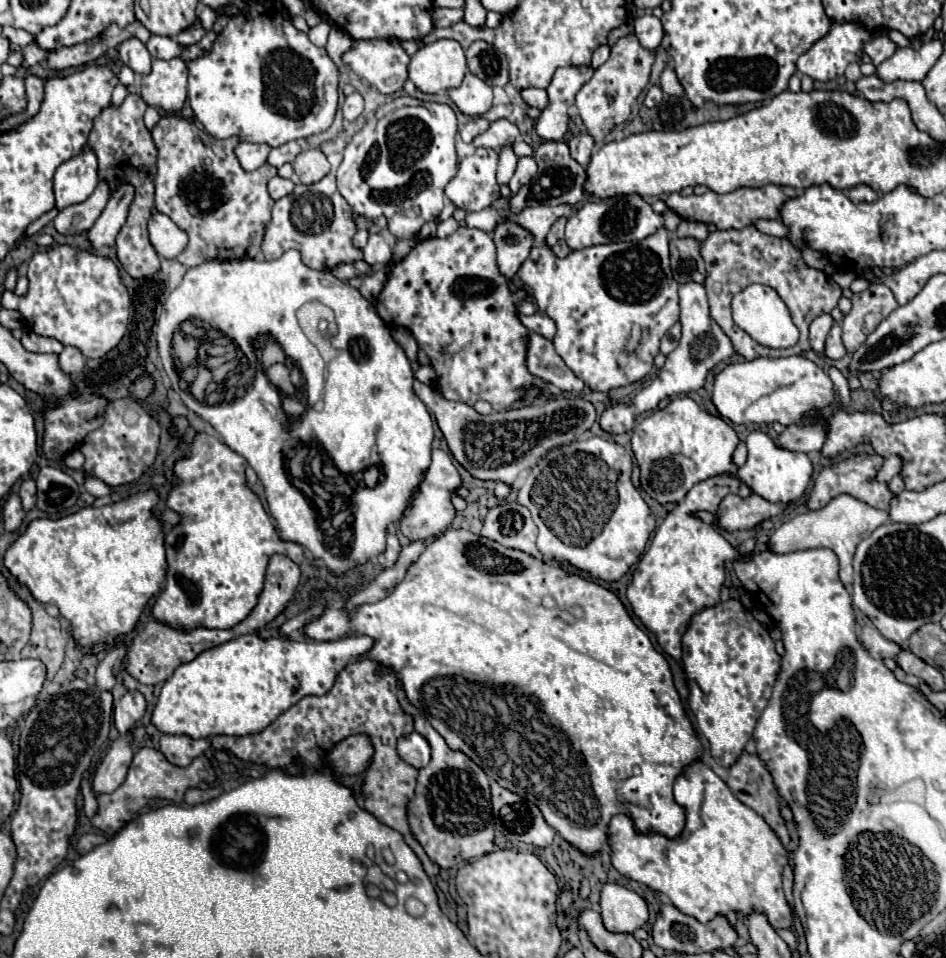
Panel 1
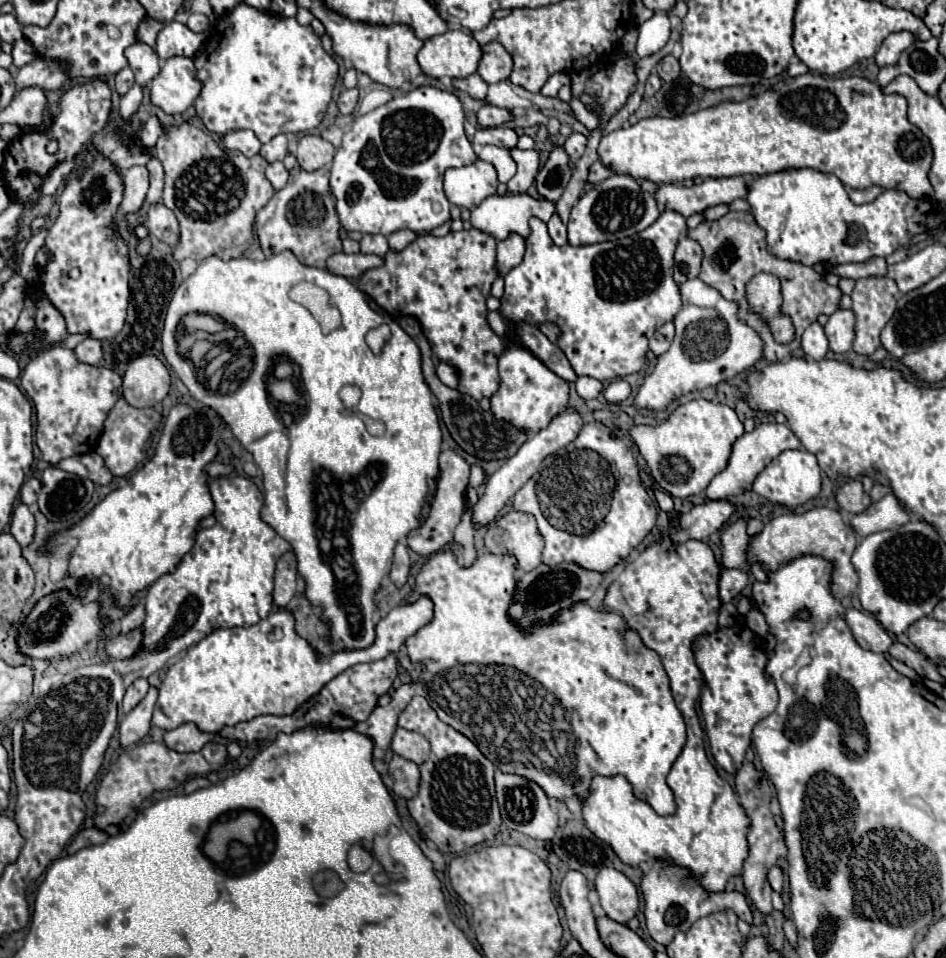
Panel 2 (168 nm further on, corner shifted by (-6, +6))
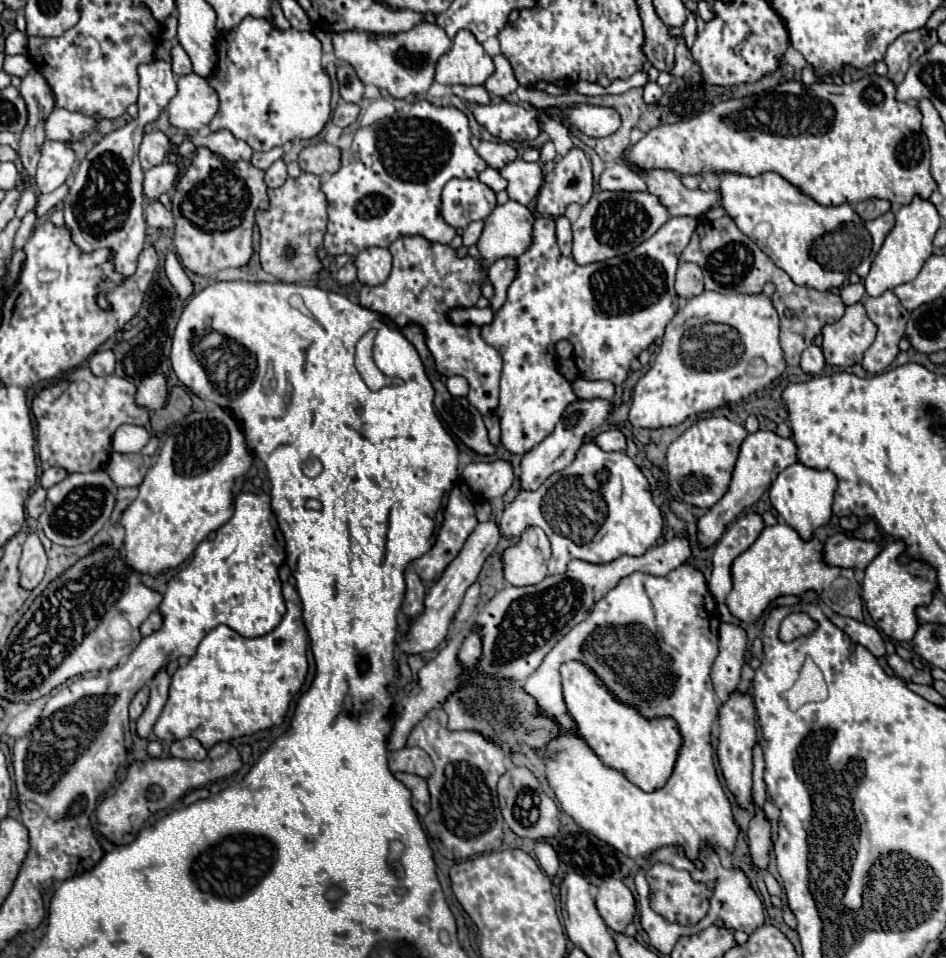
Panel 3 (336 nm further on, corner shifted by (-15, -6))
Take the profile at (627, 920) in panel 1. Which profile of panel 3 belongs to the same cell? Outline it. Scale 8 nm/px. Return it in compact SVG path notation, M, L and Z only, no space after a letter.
M605 879L597 889L597 909L607 923L617 933L623 933L635 917L635 899L631 891L619 879Z

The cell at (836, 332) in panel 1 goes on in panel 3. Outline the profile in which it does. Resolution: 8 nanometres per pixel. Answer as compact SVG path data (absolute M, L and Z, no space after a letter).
M861 303L845 309L843 319L823 327L825 361L835 367L851 367L863 359L863 353L875 341L877 327L867 317Z

